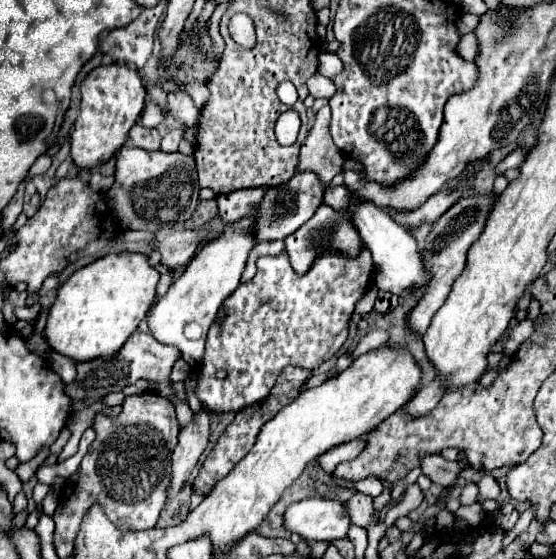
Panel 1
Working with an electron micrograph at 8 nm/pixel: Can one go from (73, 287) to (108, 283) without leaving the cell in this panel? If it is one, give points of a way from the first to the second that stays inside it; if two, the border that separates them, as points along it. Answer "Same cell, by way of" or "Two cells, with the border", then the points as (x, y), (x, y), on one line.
Same cell, by way of (90, 290)

